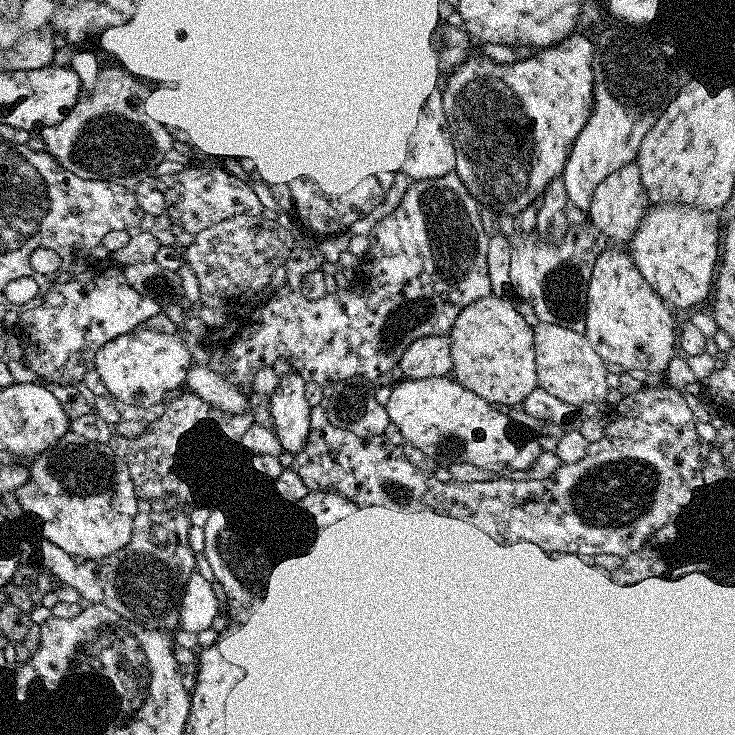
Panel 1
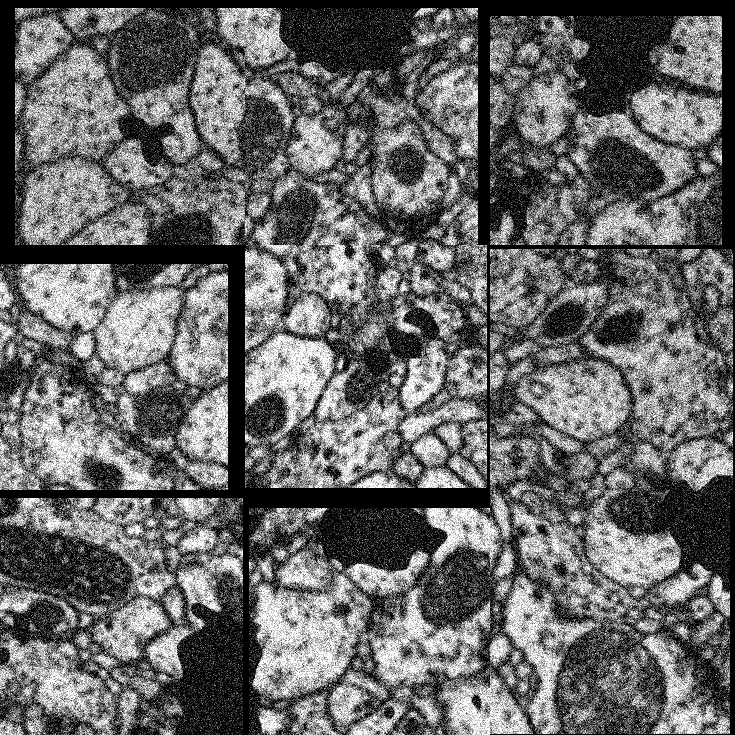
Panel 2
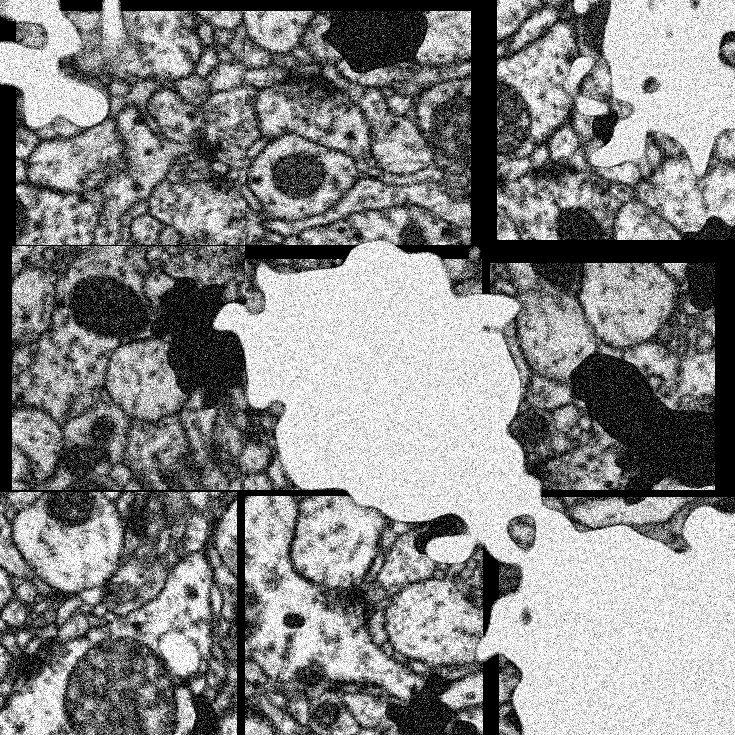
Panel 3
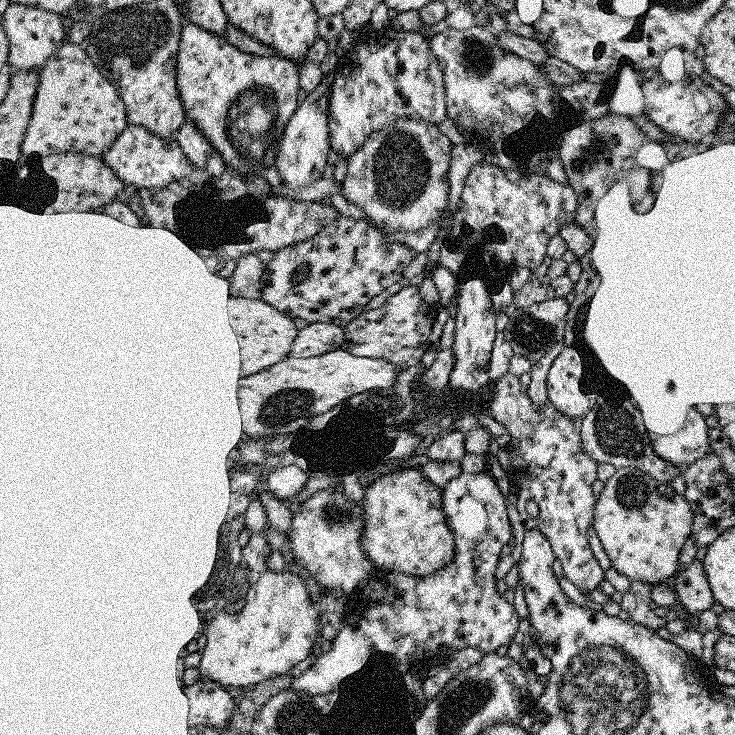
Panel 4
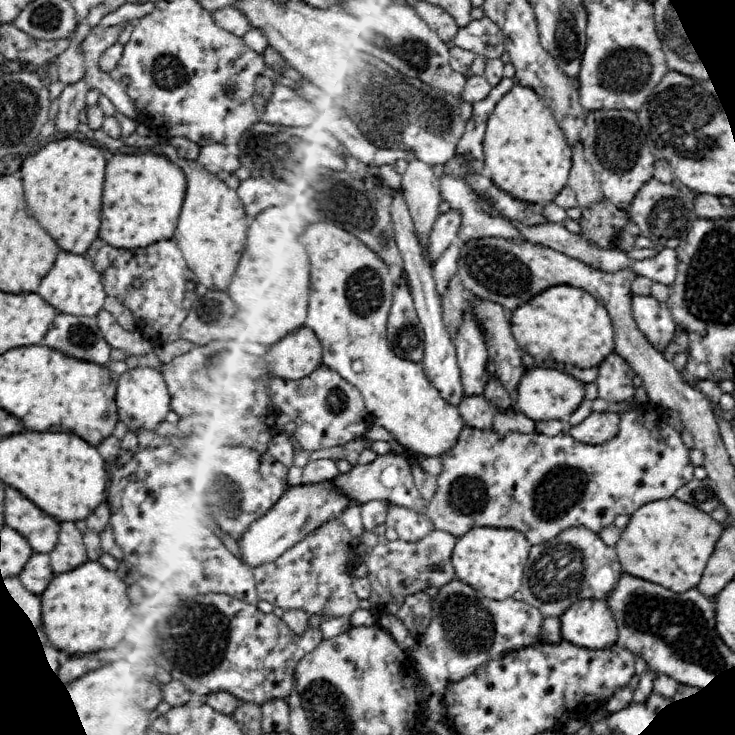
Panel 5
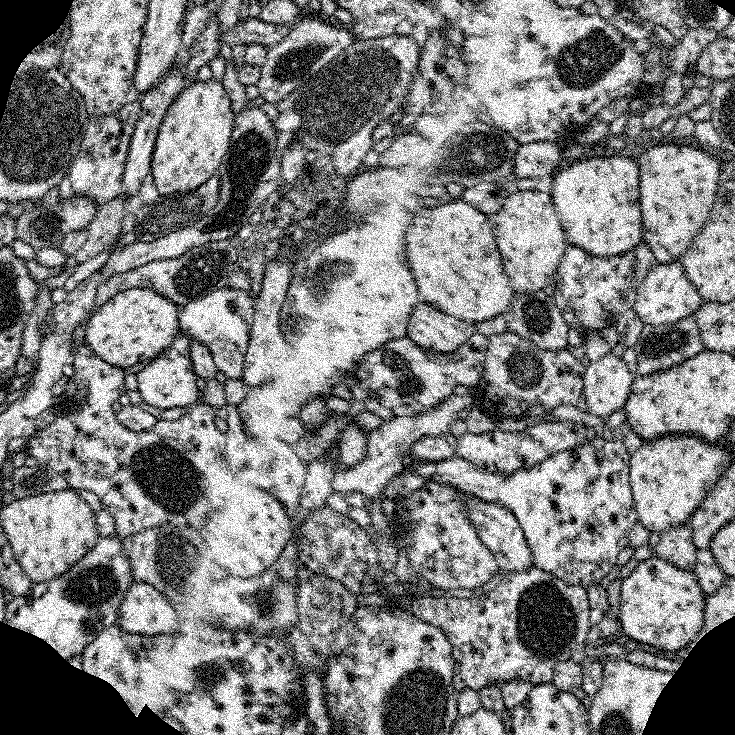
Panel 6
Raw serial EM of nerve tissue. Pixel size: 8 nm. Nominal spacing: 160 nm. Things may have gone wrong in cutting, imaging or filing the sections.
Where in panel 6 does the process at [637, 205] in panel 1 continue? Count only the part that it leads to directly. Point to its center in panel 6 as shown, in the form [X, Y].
[663, 298]

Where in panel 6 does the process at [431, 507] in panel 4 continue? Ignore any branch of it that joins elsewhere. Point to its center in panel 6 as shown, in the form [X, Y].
[134, 326]

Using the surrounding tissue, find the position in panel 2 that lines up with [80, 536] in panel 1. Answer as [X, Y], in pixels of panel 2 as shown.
[638, 568]

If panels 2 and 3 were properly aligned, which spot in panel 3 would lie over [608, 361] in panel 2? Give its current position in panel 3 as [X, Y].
[125, 342]

